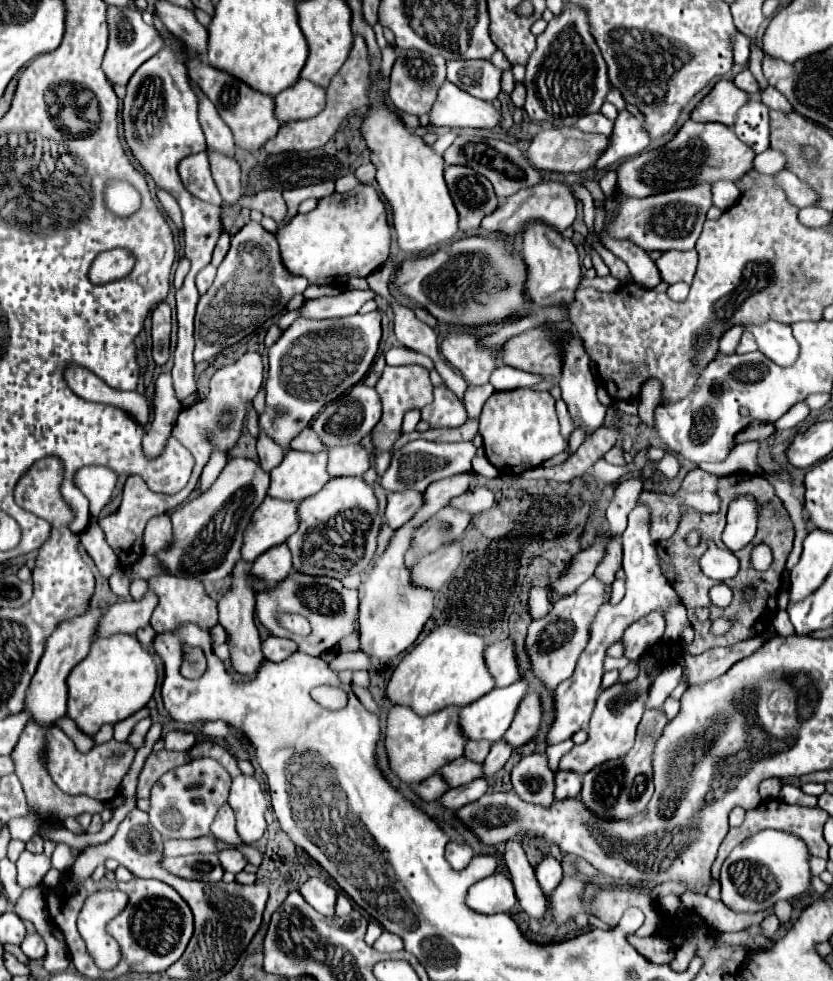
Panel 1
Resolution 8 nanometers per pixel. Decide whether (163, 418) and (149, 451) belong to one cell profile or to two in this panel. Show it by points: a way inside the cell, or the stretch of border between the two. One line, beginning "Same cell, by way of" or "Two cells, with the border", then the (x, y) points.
Same cell, by way of (164, 435)

